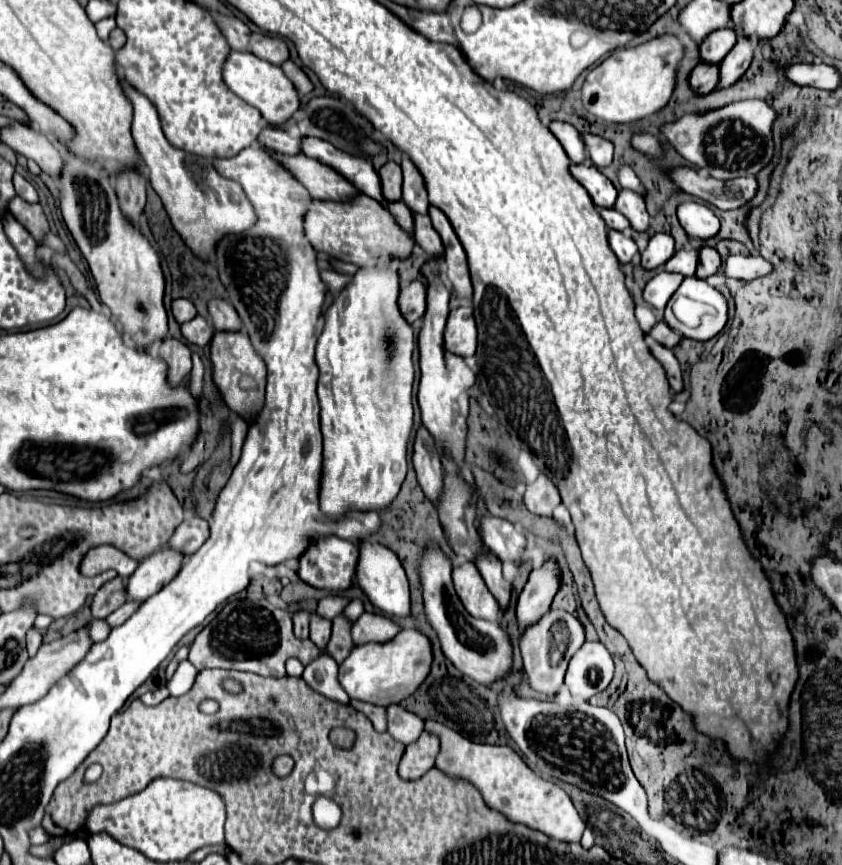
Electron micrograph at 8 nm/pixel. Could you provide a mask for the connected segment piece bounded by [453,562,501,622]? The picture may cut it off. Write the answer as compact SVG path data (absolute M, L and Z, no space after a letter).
M463 562L453 568L453 584L457 590L457 596L461 598L465 610L481 620L499 622L501 608L495 596L489 592L489 588L483 584L483 578L475 564Z

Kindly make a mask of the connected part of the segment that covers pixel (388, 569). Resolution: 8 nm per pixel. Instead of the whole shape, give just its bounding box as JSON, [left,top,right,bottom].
[357,540,411,618]

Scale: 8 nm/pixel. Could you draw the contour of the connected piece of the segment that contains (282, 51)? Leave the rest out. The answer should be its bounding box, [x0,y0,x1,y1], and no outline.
[249,34,289,64]

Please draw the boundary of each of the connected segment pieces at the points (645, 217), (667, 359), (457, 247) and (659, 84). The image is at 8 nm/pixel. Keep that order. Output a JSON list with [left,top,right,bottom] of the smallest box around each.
[[615,190,649,230],[649,342,683,392],[429,206,471,298],[581,34,683,122]]

